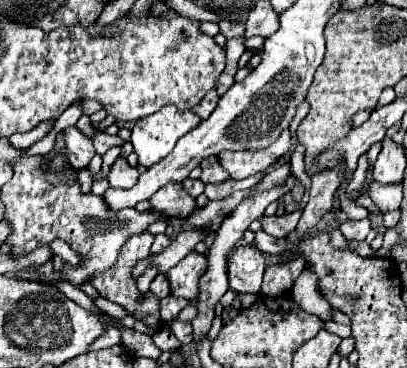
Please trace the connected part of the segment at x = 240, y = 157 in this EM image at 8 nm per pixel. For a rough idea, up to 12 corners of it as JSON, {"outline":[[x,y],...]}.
{"outline":[[287,128],[269,148],[221,152],[231,178],[267,170],[291,148]]}

